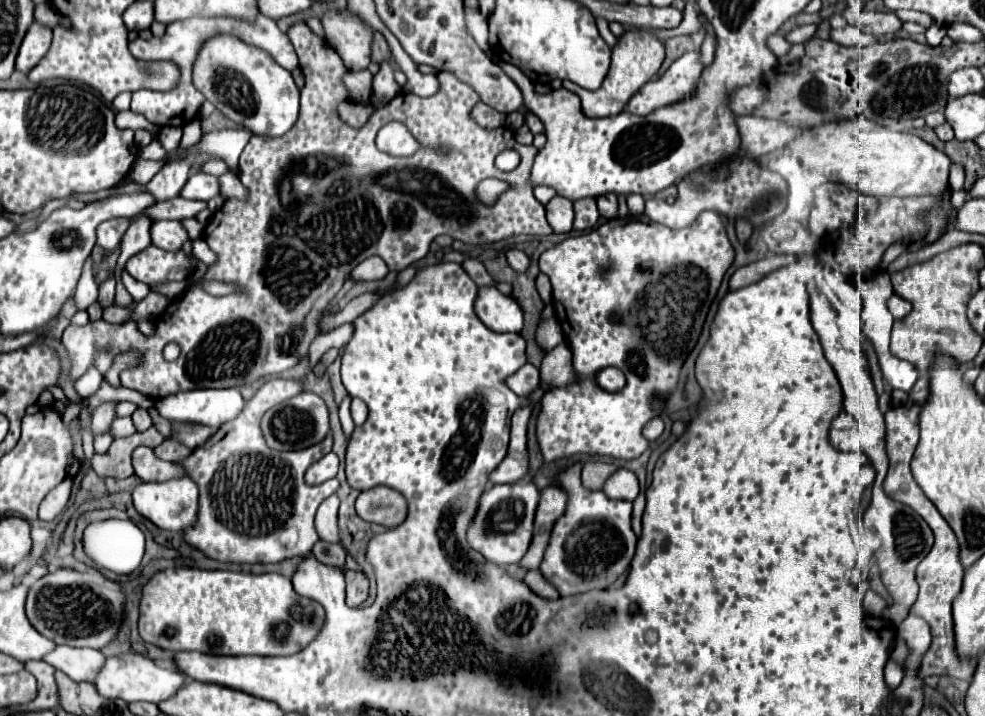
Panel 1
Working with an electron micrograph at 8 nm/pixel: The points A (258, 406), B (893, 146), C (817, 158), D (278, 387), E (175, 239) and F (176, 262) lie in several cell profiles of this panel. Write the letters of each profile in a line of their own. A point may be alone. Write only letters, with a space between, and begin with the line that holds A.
A D
B C
E
F

